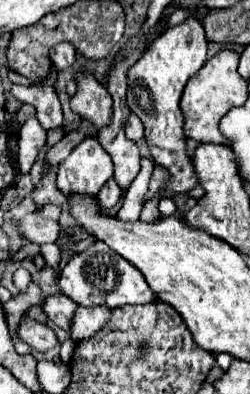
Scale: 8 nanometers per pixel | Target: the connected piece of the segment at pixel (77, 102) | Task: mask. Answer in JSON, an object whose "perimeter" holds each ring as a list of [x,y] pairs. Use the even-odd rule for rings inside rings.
{"perimeter":[[[78,71],[76,83],[78,83],[78,91],[70,99],[72,111],[78,113],[82,119],[92,121],[96,129],[106,127],[112,115],[112,97],[106,91],[106,87],[98,83],[92,71]]]}

